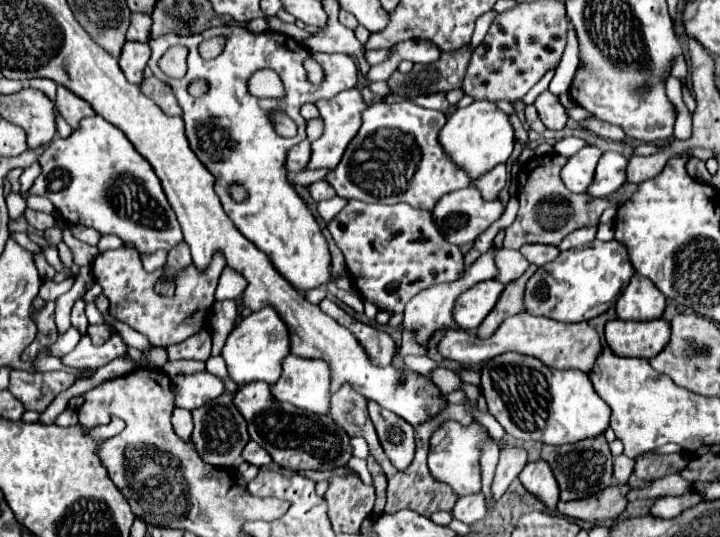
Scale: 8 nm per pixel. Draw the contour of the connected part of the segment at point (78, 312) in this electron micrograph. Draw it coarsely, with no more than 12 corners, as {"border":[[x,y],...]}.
{"border":[[82,296],[70,314],[71,325],[81,335],[89,324],[85,315],[86,302]]}

